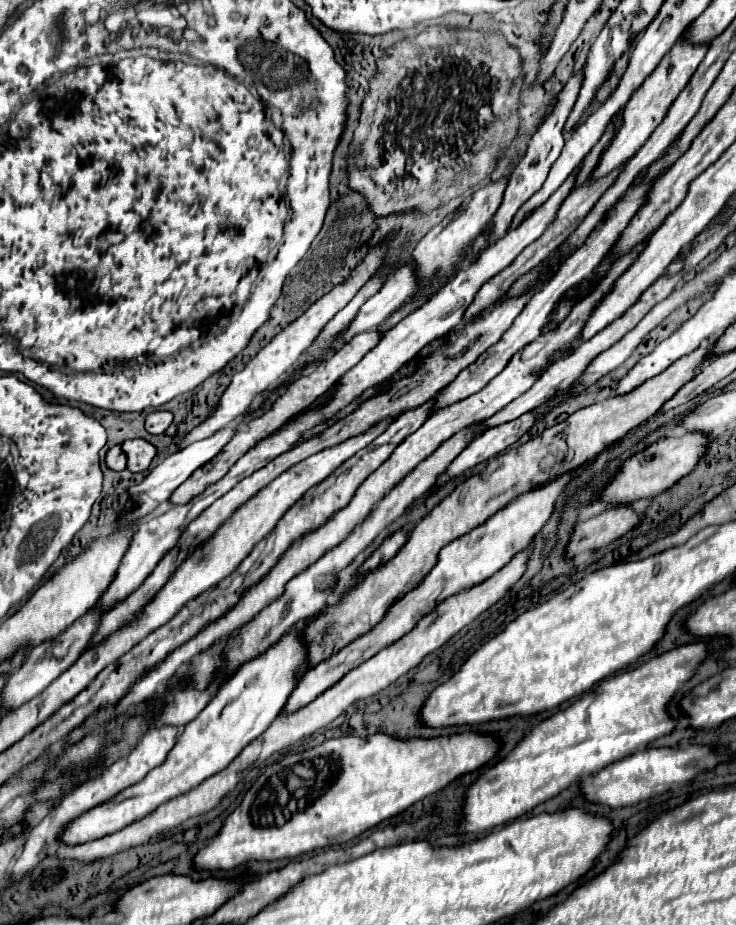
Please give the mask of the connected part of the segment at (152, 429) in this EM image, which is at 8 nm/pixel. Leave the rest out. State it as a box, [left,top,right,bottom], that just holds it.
[145,410,173,434]

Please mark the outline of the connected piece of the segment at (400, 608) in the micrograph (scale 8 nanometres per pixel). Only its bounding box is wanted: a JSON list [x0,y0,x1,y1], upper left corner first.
[283,472,577,712]

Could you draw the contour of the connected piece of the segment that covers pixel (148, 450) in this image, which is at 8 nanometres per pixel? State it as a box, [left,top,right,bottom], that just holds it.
[121,440,157,472]

